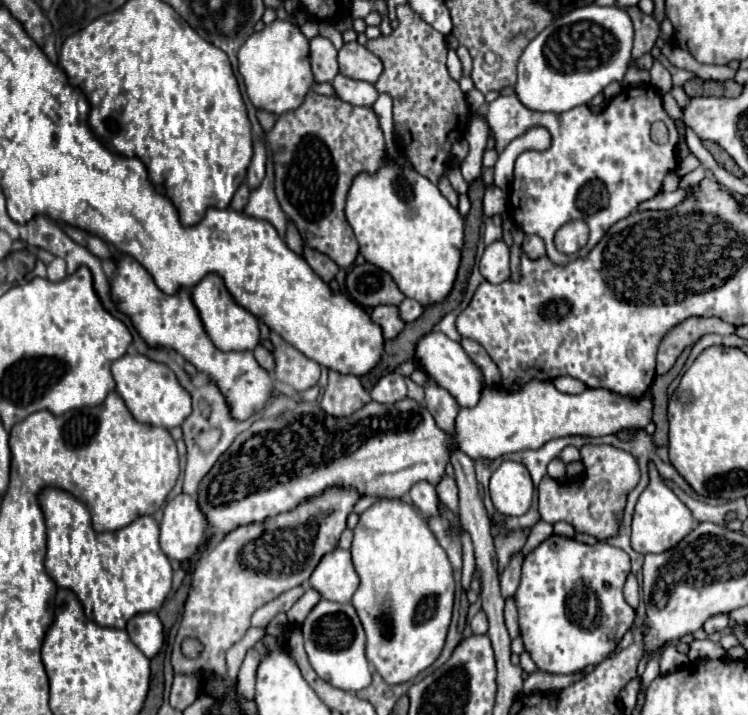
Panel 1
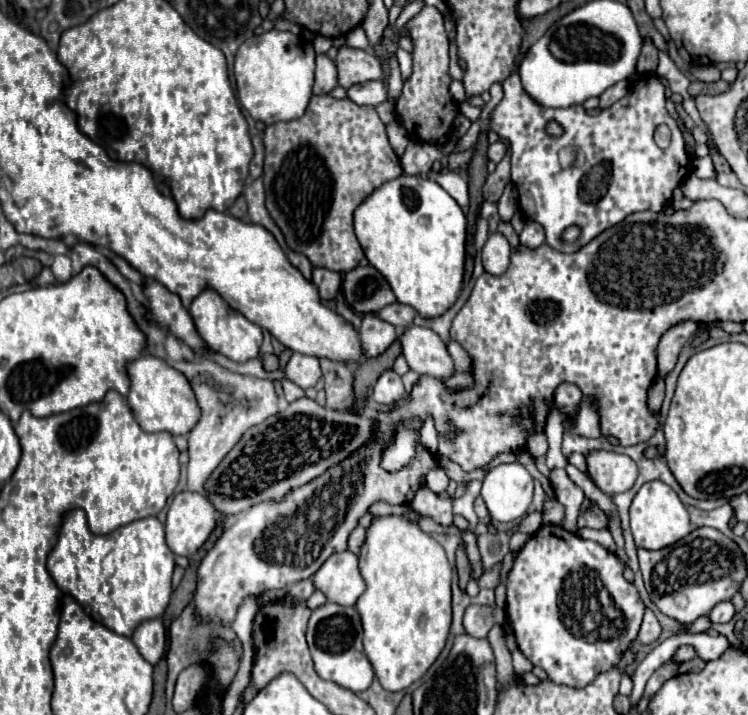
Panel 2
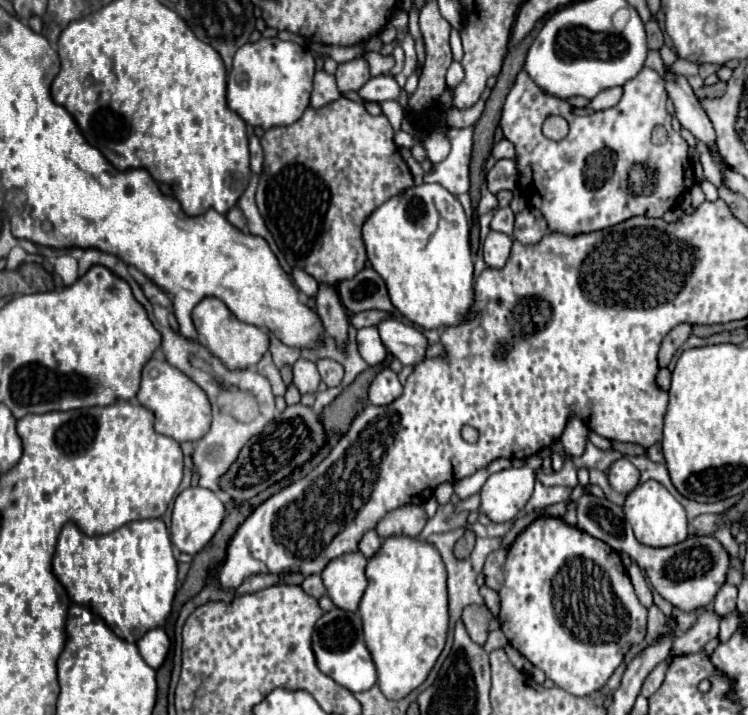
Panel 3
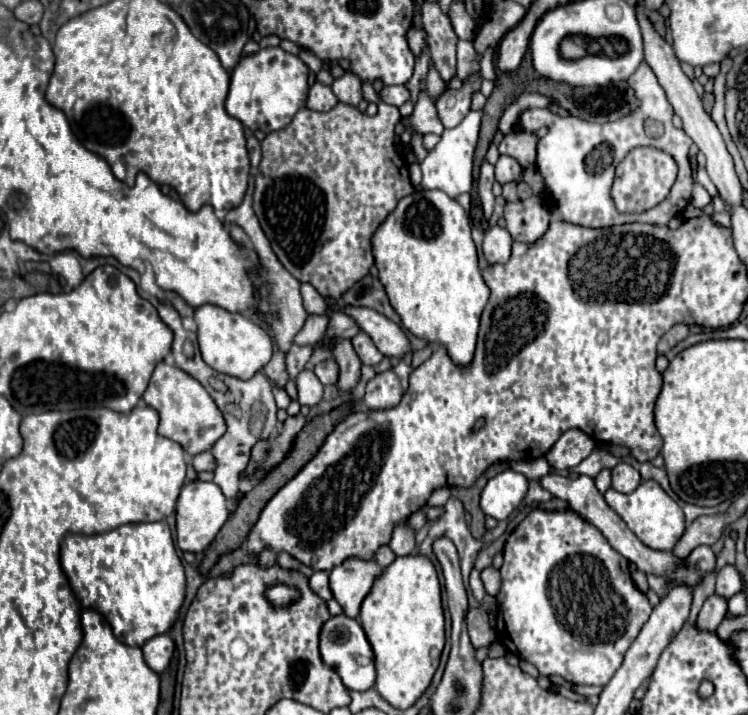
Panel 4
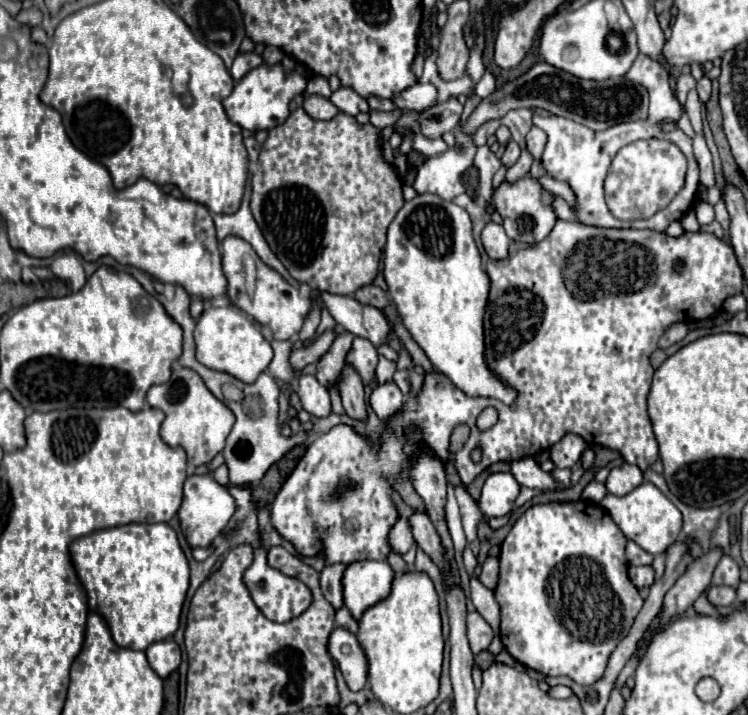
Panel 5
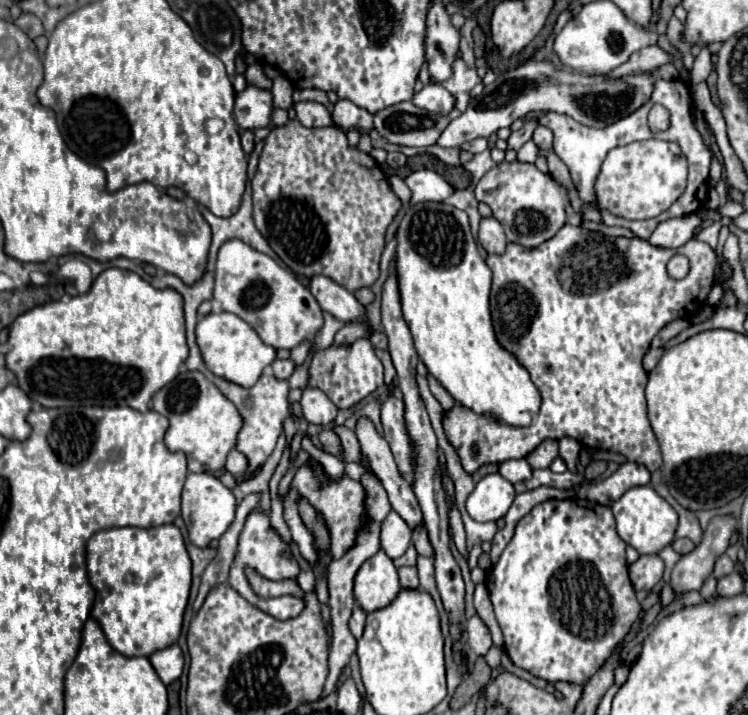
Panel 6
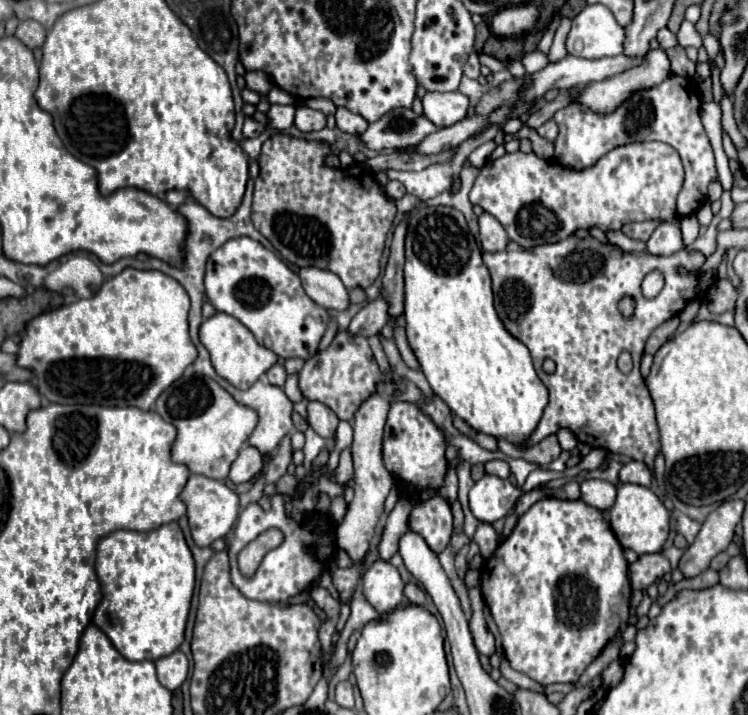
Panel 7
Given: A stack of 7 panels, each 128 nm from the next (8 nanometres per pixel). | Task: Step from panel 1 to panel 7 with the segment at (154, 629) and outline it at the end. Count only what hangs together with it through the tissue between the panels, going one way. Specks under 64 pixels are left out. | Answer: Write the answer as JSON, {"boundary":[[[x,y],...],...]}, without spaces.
{"boundary":[[[180,650],[156,660],[154,664],[158,670],[160,684],[164,684],[168,690],[180,688],[188,676],[188,658]]]}

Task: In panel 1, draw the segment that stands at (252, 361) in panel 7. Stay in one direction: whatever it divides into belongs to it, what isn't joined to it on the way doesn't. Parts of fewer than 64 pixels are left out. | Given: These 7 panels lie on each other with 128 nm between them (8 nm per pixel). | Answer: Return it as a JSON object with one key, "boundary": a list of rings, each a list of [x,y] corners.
{"boundary":[[[208,274],[204,276],[194,288],[192,288],[192,298],[194,304],[200,312],[200,318],[206,326],[206,332],[210,340],[214,342],[216,348],[224,352],[240,352],[240,350],[254,350],[258,340],[260,340],[260,330],[258,330],[258,320],[254,318],[252,312],[236,304],[236,300],[230,296],[230,292],[224,286],[224,280],[218,274]]]}

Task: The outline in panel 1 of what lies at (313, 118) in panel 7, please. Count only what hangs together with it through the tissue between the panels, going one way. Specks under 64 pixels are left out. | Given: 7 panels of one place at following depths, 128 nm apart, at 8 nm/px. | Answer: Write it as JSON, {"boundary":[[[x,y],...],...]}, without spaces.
{"boundary":[[[314,36],[310,40],[310,64],[316,82],[332,82],[338,74],[338,60],[336,60],[334,44],[324,36]]]}

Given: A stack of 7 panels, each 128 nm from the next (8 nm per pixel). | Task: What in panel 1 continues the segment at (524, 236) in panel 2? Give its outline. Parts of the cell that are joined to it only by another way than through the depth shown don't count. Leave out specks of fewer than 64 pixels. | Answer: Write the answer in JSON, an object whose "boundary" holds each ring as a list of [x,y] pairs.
{"boundary":[[[526,236],[524,238],[524,244],[522,244],[522,252],[528,256],[528,258],[532,258],[532,260],[538,260],[538,258],[542,258],[546,252],[544,252],[544,242],[542,242],[542,238],[538,238],[538,236]]]}

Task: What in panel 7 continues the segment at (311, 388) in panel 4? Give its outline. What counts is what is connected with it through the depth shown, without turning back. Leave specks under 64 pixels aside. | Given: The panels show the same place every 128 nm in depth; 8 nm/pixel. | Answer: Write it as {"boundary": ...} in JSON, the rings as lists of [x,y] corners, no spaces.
{"boundary":[[[312,400],[312,402],[308,402],[308,408],[306,408],[306,412],[308,412],[308,424],[320,434],[320,436],[324,436],[324,438],[332,438],[334,436],[334,432],[336,432],[336,426],[338,426],[338,416],[326,406],[326,404],[320,404],[320,402],[316,402],[316,400]]]}

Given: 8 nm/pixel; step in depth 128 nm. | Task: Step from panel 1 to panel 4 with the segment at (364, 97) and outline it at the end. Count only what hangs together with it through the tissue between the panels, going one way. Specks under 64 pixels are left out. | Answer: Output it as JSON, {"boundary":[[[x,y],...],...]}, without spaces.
{"boundary":[[[382,86],[380,98],[382,98],[386,104],[402,106],[402,104],[410,98],[410,92],[408,92],[404,86]]]}

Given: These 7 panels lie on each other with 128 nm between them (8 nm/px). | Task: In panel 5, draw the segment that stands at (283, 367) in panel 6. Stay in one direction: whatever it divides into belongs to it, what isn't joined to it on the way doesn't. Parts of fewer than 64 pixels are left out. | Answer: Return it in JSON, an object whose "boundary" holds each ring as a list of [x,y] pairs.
{"boundary":[[[332,328],[332,330],[326,330],[324,334],[320,334],[316,340],[312,340],[310,344],[306,344],[304,348],[294,350],[292,356],[290,356],[292,368],[294,370],[302,370],[304,366],[308,366],[308,364],[316,362],[318,358],[322,358],[328,352],[328,348],[332,346],[334,338],[336,338],[336,330]]]}

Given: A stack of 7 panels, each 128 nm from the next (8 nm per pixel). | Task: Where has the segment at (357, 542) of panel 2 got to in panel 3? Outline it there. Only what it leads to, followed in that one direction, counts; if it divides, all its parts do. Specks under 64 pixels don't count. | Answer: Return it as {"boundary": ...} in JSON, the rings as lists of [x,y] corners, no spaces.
{"boundary":[[[376,530],[366,532],[366,534],[362,536],[360,544],[358,544],[358,550],[360,550],[366,558],[372,558],[372,556],[378,552],[378,548],[380,548],[380,538],[378,538]]]}

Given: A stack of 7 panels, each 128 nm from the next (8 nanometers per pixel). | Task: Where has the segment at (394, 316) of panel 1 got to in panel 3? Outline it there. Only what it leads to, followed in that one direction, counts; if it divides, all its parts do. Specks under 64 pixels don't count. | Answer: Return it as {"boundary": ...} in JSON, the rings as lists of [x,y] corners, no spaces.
{"boundary":[[[376,326],[358,330],[358,350],[360,350],[360,356],[370,366],[376,366],[386,358],[386,348],[384,348],[384,344],[380,340],[380,334],[378,334]]]}

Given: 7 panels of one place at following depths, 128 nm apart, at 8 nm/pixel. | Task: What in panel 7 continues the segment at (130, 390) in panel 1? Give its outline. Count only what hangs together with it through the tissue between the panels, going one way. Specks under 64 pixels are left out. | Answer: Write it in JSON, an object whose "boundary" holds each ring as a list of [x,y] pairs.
{"boundary":[[[190,372],[158,396],[156,412],[178,430],[172,442],[172,460],[186,464],[192,474],[214,480],[224,480],[228,476],[238,450],[258,424],[258,416],[252,408],[238,404],[218,382]]]}

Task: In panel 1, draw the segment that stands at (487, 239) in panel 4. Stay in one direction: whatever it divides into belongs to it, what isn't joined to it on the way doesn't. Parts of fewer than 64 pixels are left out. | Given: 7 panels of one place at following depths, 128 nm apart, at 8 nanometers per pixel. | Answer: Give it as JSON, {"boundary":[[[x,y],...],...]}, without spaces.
{"boundary":[[[504,240],[486,246],[480,260],[480,274],[492,284],[502,284],[510,278],[510,250]]]}

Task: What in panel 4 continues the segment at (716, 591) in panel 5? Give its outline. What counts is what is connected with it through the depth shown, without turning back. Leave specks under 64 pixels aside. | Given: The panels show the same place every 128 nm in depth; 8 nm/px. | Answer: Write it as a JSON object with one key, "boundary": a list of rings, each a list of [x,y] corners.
{"boundary":[[[716,594],[710,596],[704,602],[704,606],[702,606],[702,610],[700,610],[698,618],[696,618],[696,628],[708,630],[708,632],[716,632],[718,624],[726,616],[726,608],[728,608],[728,602],[722,596],[716,596]]]}

